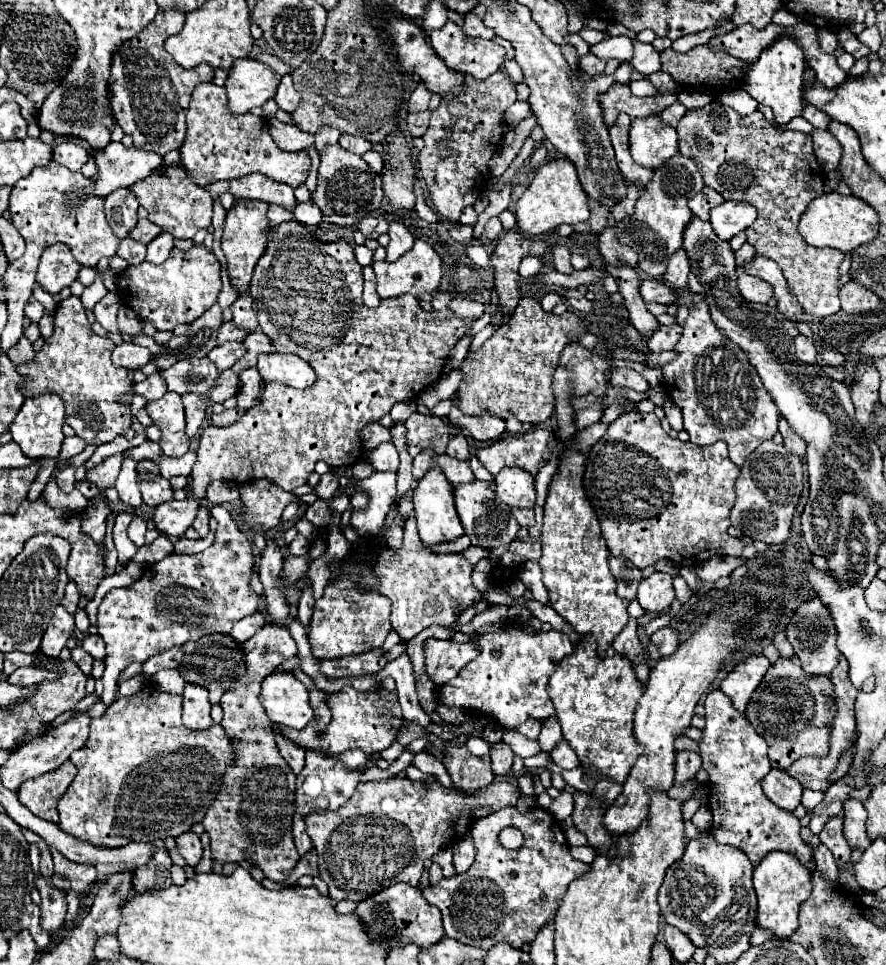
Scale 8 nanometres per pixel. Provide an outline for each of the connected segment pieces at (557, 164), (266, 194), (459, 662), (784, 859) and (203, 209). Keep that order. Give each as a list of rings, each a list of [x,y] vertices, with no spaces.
[[[567,158],[547,162],[531,180],[529,188],[517,200],[515,206],[517,226],[525,236],[539,236],[543,232],[555,230],[561,224],[579,224],[589,218],[587,194],[583,192],[575,166]]]
[[[247,174],[243,178],[231,180],[229,192],[239,200],[263,200],[269,204],[279,204],[283,208],[295,208],[297,200],[293,196],[293,188],[285,186],[283,182],[273,182],[263,174]]]
[[[427,640],[425,642],[425,662],[427,674],[437,684],[443,686],[445,682],[453,680],[461,668],[477,656],[477,646],[471,642],[457,644],[453,640]]]
[[[769,852],[753,872],[753,886],[757,892],[757,926],[769,930],[775,938],[789,938],[797,926],[801,902],[811,894],[811,874],[795,856],[783,852]]]
[[[163,166],[143,182],[129,188],[137,202],[149,212],[149,220],[169,232],[173,238],[193,238],[197,230],[211,224],[213,198],[205,188],[199,188],[181,166]]]

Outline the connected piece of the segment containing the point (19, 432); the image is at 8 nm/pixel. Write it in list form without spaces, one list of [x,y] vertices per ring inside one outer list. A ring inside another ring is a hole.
[[[43,394],[43,396],[27,398],[23,402],[21,410],[17,412],[17,418],[9,426],[9,432],[13,434],[13,442],[17,442],[29,458],[33,460],[45,456],[57,458],[63,442],[63,432],[61,432],[63,424],[65,424],[65,406],[61,398],[57,398],[57,394]]]

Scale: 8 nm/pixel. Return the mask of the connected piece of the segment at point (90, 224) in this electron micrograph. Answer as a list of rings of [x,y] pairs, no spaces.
[[[51,162],[45,168],[31,170],[29,176],[21,178],[13,186],[11,198],[9,198],[9,212],[11,212],[13,226],[25,238],[27,250],[19,260],[7,266],[7,272],[3,278],[5,300],[9,308],[9,322],[1,334],[3,352],[13,348],[23,334],[23,326],[21,326],[25,318],[23,306],[31,298],[37,264],[45,248],[59,242],[67,244],[79,264],[93,268],[99,262],[99,258],[115,256],[121,242],[105,220],[103,198],[89,194],[89,178],[85,178],[81,172],[71,172],[69,168],[55,162]]]

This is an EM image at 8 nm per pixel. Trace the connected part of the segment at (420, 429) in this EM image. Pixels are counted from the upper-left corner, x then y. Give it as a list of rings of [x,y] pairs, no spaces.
[[[419,412],[413,414],[415,418],[409,418],[405,422],[407,426],[407,438],[409,446],[419,448],[433,448],[437,454],[445,454],[447,442],[449,442],[449,426],[435,416],[423,416]]]

